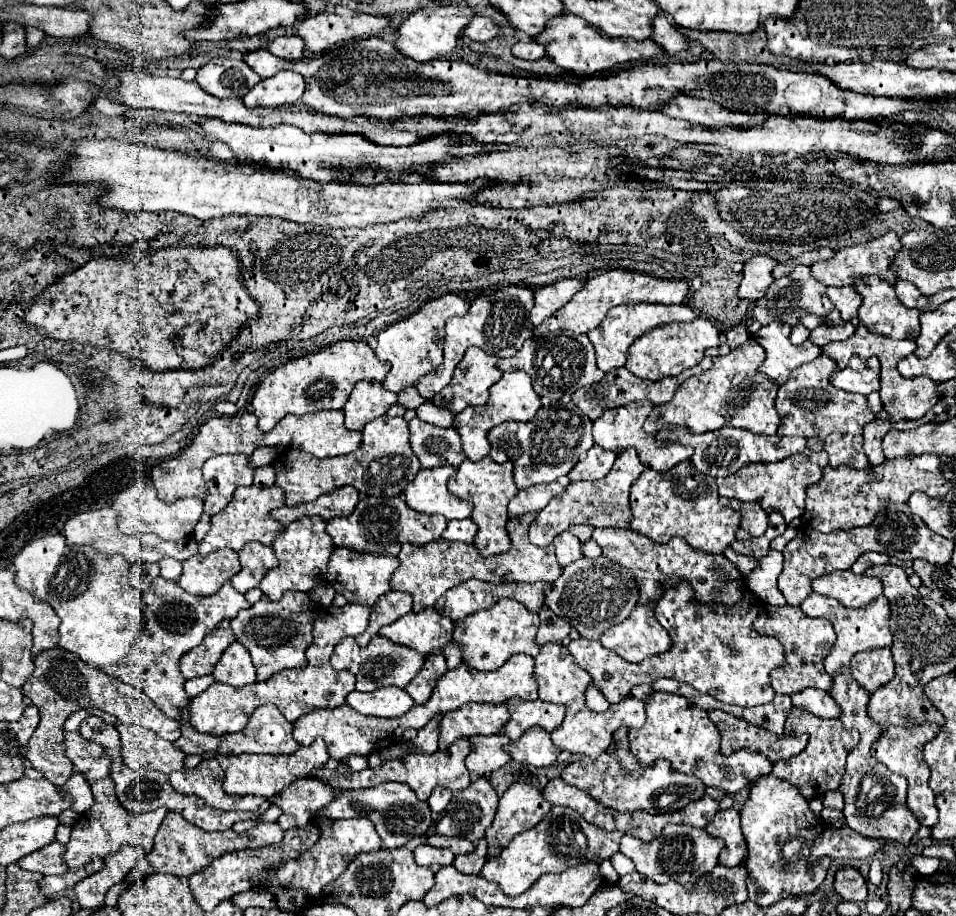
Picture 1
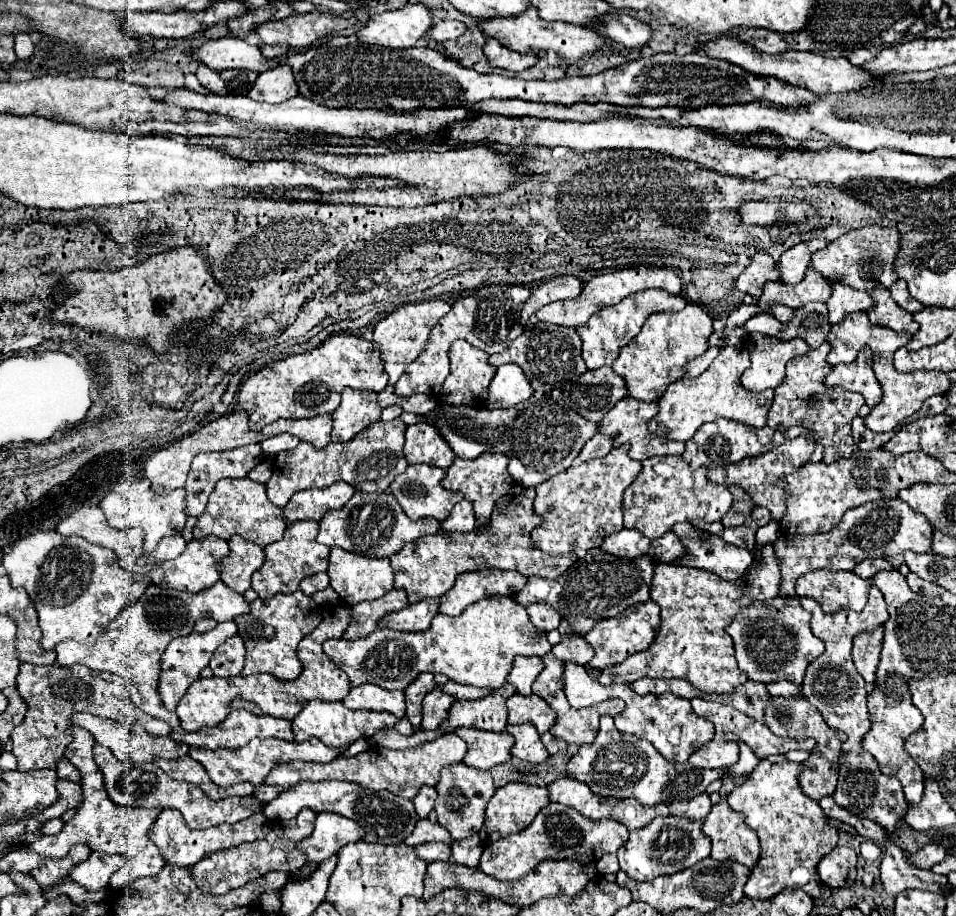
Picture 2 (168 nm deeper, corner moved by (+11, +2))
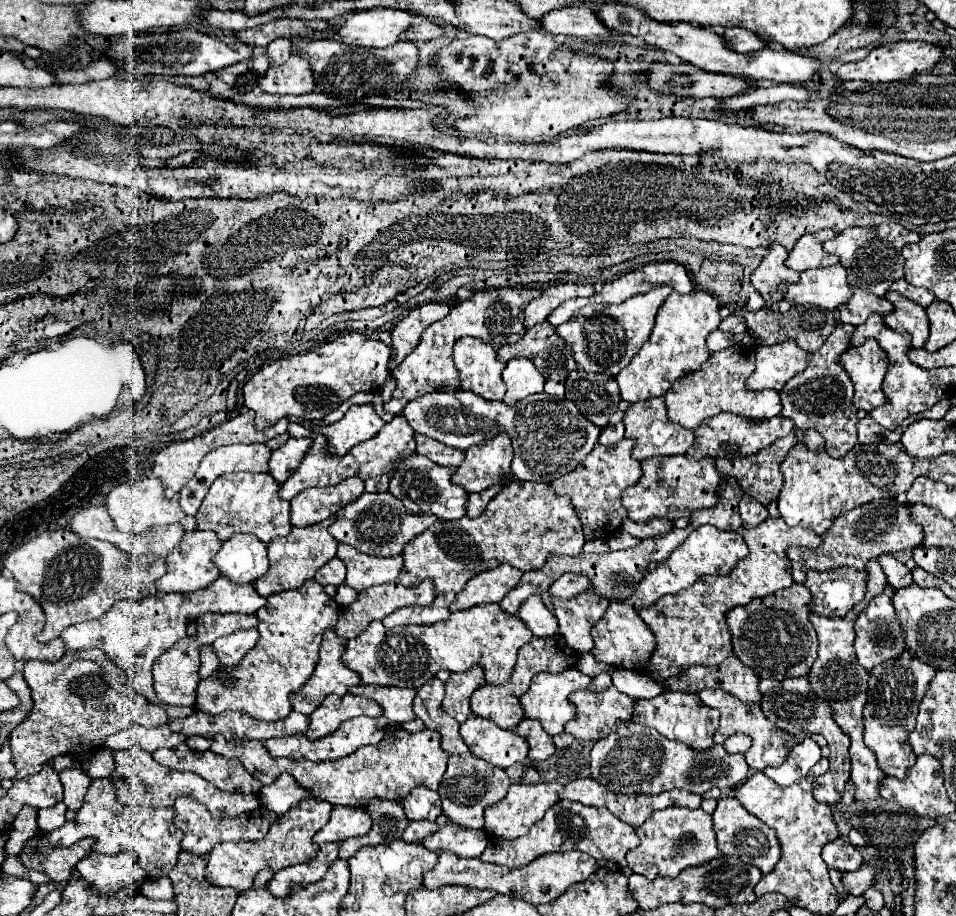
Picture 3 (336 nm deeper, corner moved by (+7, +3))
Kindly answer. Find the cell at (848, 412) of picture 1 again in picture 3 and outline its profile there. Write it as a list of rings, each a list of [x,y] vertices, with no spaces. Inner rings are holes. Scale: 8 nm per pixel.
[[[837,324],[833,334],[825,340],[825,344],[809,354],[807,368],[793,376],[789,384],[783,386],[781,402],[783,410],[781,416],[787,420],[793,420],[793,424],[799,430],[815,428],[825,438],[825,450],[833,458],[845,456],[849,450],[857,446],[857,406],[853,404],[853,384],[849,376],[845,376],[845,370],[839,366],[841,354],[849,348],[849,338],[853,334],[851,324]]]

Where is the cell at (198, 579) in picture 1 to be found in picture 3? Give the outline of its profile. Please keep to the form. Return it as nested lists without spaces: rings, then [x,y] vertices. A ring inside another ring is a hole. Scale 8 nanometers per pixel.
[[[201,530],[185,532],[181,546],[165,558],[167,574],[155,582],[157,590],[161,590],[161,592],[195,592],[195,590],[207,588],[211,582],[215,582],[219,578],[219,570],[213,564],[213,556],[219,552],[219,548],[221,548],[221,540],[217,538],[215,532],[209,532],[209,530],[207,532],[201,532]]]

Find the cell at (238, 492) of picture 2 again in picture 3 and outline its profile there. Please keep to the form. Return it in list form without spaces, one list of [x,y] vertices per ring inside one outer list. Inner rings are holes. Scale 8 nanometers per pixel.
[[[233,472],[223,474],[215,480],[209,488],[205,500],[201,502],[197,518],[199,530],[213,530],[217,532],[219,540],[229,540],[235,532],[249,532],[255,534],[263,544],[269,544],[277,536],[287,536],[291,532],[291,514],[289,502],[277,496],[279,484],[273,480],[271,474],[251,474],[251,472]]]

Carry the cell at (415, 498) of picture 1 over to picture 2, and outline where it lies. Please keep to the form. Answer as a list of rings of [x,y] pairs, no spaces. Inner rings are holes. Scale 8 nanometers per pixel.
[[[409,465],[405,473],[397,475],[391,483],[391,493],[393,497],[399,501],[399,505],[403,507],[405,515],[409,515],[411,519],[421,519],[421,517],[433,517],[437,521],[445,521],[451,513],[451,509],[455,507],[455,503],[459,503],[463,499],[463,493],[457,491],[449,491],[445,487],[441,487],[441,479],[445,477],[445,471],[439,467],[431,467],[431,465]]]

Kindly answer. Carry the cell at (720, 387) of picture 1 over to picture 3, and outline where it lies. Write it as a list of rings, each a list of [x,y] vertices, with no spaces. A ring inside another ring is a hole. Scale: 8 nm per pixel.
[[[731,344],[729,348],[717,354],[711,354],[709,360],[703,364],[703,368],[677,380],[677,384],[673,384],[673,388],[669,388],[669,392],[665,394],[669,422],[677,422],[685,430],[693,432],[699,424],[703,424],[703,420],[713,418],[721,412],[731,412],[731,414],[739,414],[739,416],[755,418],[755,420],[769,420],[773,416],[779,416],[781,412],[779,392],[775,390],[753,392],[745,388],[747,376],[751,376],[753,368],[755,368],[753,346]]]

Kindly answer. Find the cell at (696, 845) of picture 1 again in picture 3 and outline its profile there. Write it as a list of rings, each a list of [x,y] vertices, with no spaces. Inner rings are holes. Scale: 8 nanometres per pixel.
[[[673,806],[657,810],[653,812],[653,816],[649,816],[649,820],[645,820],[645,824],[637,828],[637,836],[641,844],[627,854],[627,864],[633,872],[643,874],[649,880],[653,880],[655,876],[677,876],[677,872],[685,868],[699,866],[721,856],[715,842],[711,816],[701,808],[691,810]]]

